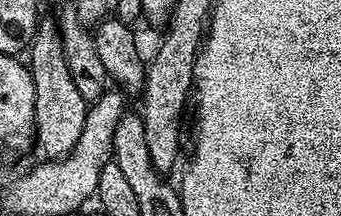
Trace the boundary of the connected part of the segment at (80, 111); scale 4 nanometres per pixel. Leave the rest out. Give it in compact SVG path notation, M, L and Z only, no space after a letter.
M41 17L36 23L36 35L32 37L26 54L26 65L34 80L34 120L36 121L35 145L40 146L45 159L64 159L79 142L90 103L78 92L70 76L63 40L55 17Z

